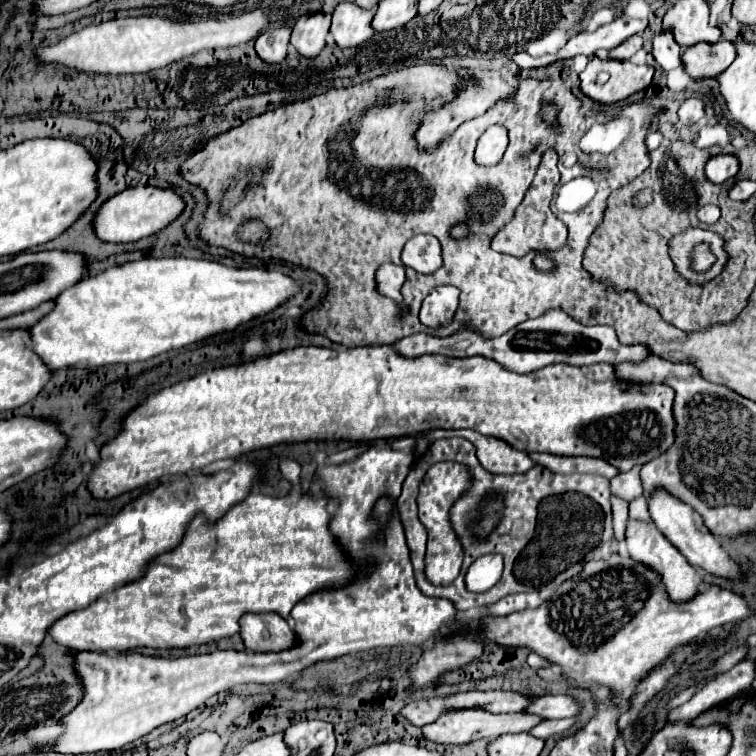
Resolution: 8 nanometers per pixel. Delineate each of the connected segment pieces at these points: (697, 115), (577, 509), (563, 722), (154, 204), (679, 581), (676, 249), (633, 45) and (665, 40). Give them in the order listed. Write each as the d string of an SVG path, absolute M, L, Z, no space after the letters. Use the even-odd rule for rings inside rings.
M690 97L682 103L680 111L678 111L680 121L686 121L686 125L694 125L704 117L704 103L700 97Z
M460 437L452 439L438 439L426 449L422 455L418 455L412 463L412 469L408 477L402 483L402 493L398 497L398 511L404 528L407 546L410 550L410 558L414 568L416 584L420 591L424 591L430 597L444 597L448 601L454 601L454 607L458 611L466 609L478 609L486 607L486 613L490 617L502 617L510 615L514 611L532 609L536 605L536 595L512 595L522 591L538 591L544 581L552 581L558 573L566 571L572 565L582 565L586 555L598 547L602 541L612 539L612 509L610 509L610 481L602 475L556 475L548 471L542 465L532 467L526 473L520 475L492 475L488 473L480 461L476 459L476 447ZM440 461L454 461L468 467L472 473L472 485L468 493L464 493L456 503L452 505L452 529L464 549L464 559L458 579L448 587L434 587L424 577L424 557L427 544L427 530L418 519L416 497L418 487L430 465ZM498 491L504 495L504 517L500 525L494 529L494 533L488 537L488 541L474 541L468 535L468 521L472 519L474 509L478 507L480 499L486 493ZM552 495L558 495L558 509L554 509ZM486 553L500 553L504 555L504 575L502 579L488 589L486 593L470 593L464 585L464 575L468 567L472 565L480 555Z
M576 717L574 721L572 719L560 719L560 721L542 721L540 725L536 725L536 729L532 729L530 733L534 737L540 737L540 739L546 739L550 735L562 735L570 725L576 723Z
M140 185L140 187L124 189L112 195L108 201L104 201L96 211L92 229L100 241L130 243L130 241L138 241L138 239L154 235L156 231L166 227L170 221L174 221L182 213L182 209L184 209L184 201L176 193L168 189Z
M628 519L626 523L626 551L630 553L632 559L652 567L656 573L660 573L662 583L666 587L666 593L672 601L688 601L698 593L698 587L702 583L702 579L696 575L694 567L686 561L686 557L656 529L654 523L648 521L636 521L636 519Z
M687 228L684 232L676 235L669 242L669 254L675 264L676 271L690 283L702 284L715 278L729 256L724 250L724 239L718 243L718 233L700 228ZM698 243L710 243L710 250L716 255L716 263L708 271L698 273L691 269L692 249Z
M634 35L634 37L626 39L622 45L614 47L614 49L610 51L610 57L612 57L612 59L630 59L640 47L642 47L642 37L640 37L640 35Z
M670 31L654 35L654 59L664 71L682 67L682 47L672 39Z

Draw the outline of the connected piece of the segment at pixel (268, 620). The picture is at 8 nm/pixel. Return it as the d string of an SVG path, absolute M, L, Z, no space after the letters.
M244 613L240 637L250 651L280 651L296 645L296 633L278 613Z

